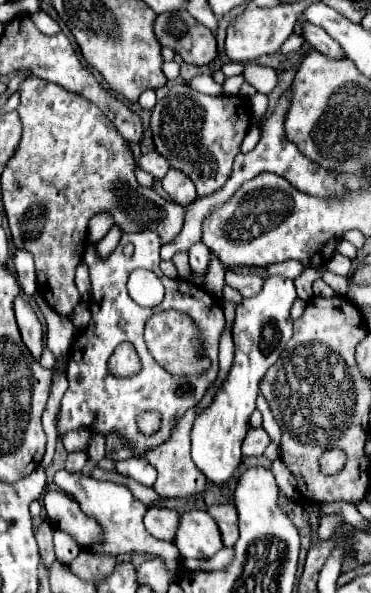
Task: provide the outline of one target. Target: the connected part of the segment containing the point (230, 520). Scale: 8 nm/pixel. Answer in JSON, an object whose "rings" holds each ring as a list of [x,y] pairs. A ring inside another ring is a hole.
{"rings":[[[218,504],[218,506],[210,506],[208,512],[216,520],[220,532],[222,532],[224,546],[232,548],[238,540],[238,512],[236,512],[236,506],[234,504]]]}

